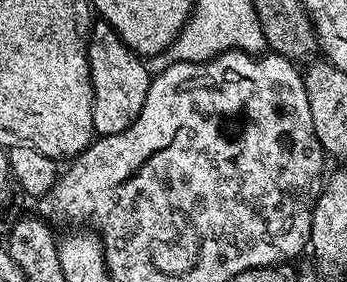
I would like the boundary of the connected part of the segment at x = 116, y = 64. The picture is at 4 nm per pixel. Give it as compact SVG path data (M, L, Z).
M100 20L94 21L89 27L89 75L91 76L91 84L93 85L93 128L98 135L118 134L123 132L137 117L139 112L143 112L143 100L147 100L147 88L151 81L151 70L144 66L142 55L136 54L131 48L127 48L127 44L121 42L121 37L115 32L115 28L111 28L111 24Z

